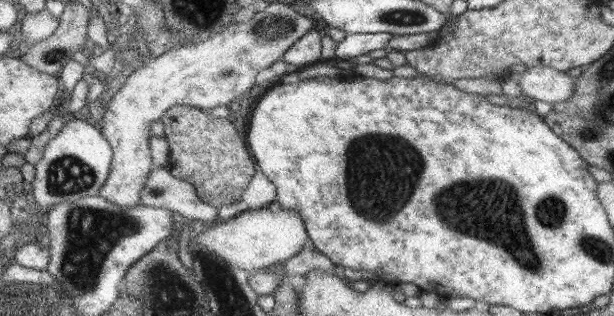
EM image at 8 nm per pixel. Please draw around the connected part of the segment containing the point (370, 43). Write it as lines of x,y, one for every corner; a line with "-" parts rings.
379,32
374,34
346,34
342,41
338,42
335,55
331,60
346,60
359,54
367,54
370,50
386,49
388,41
393,34

